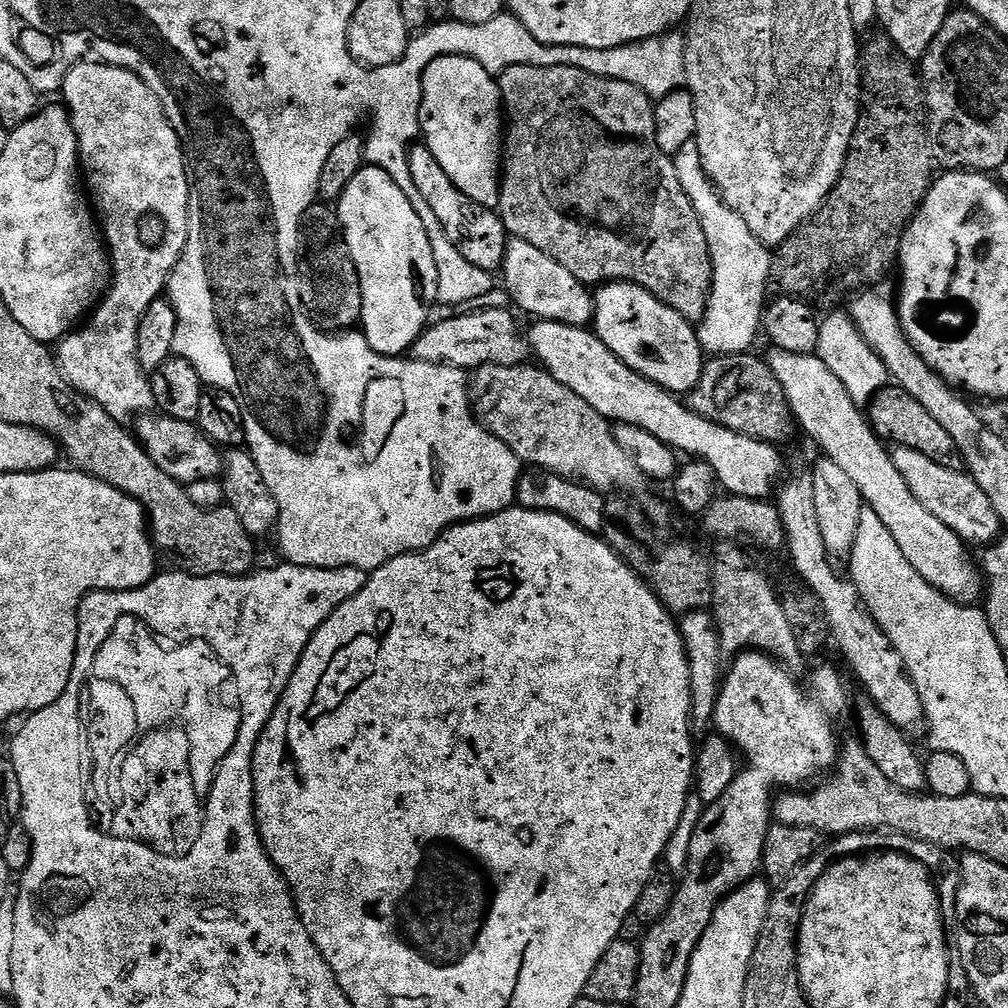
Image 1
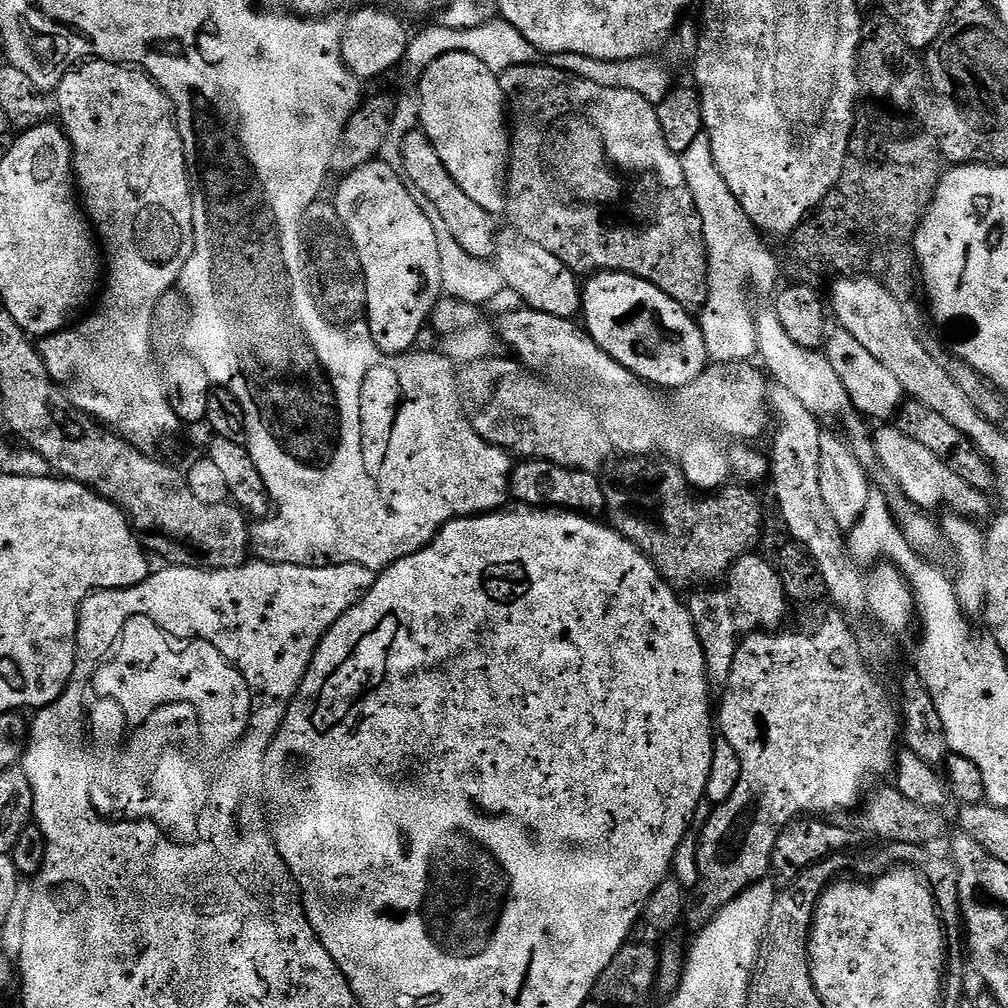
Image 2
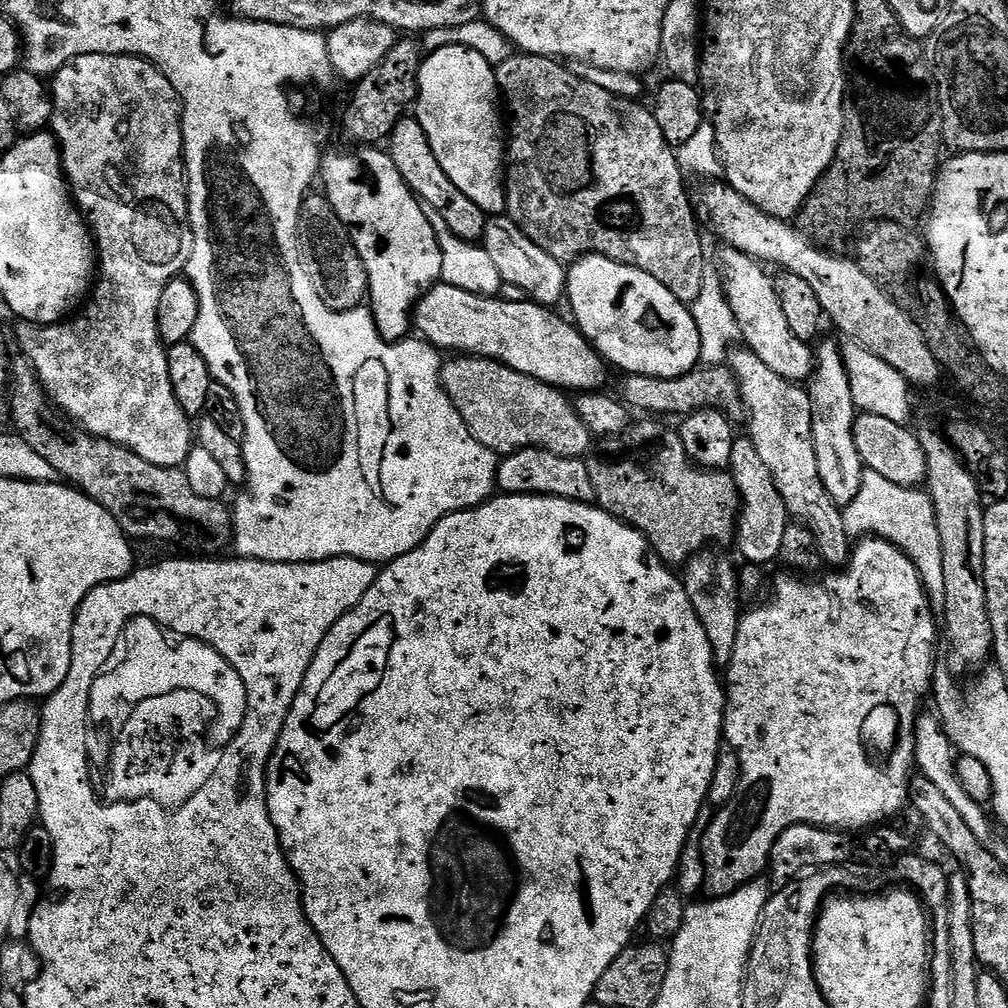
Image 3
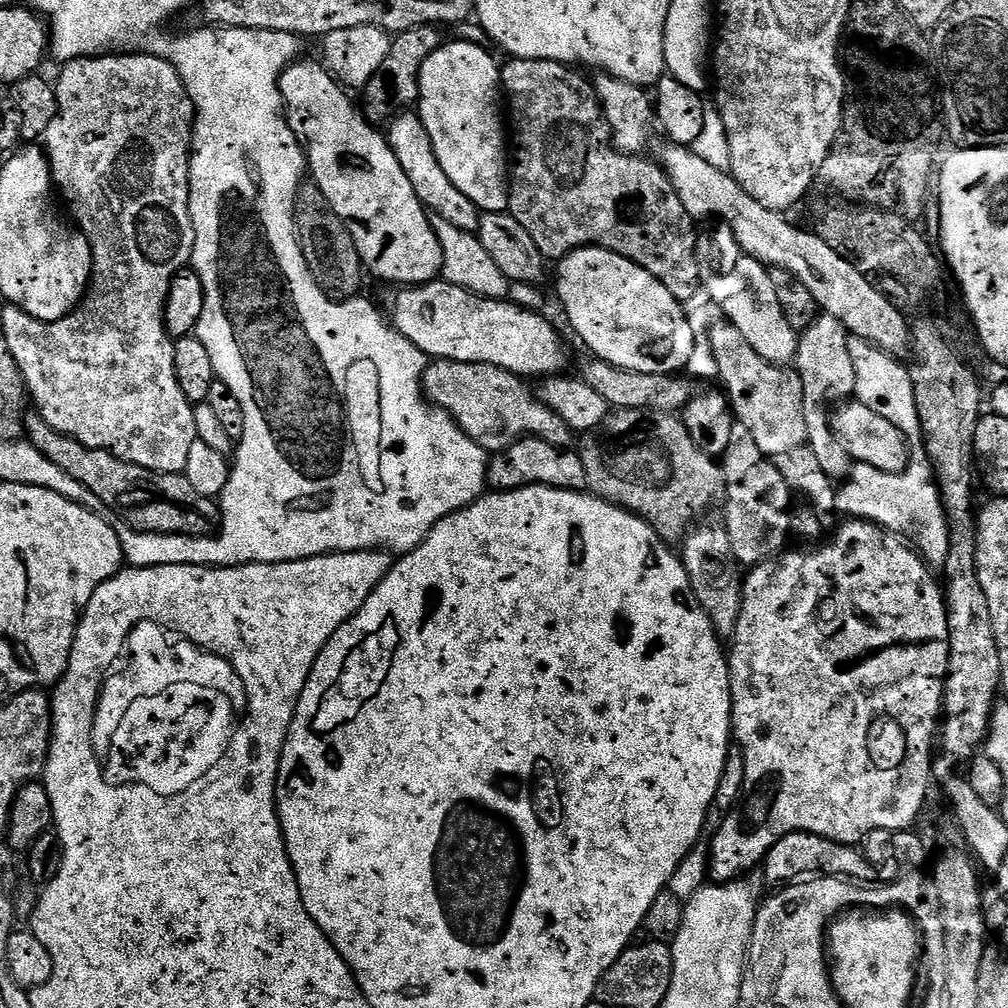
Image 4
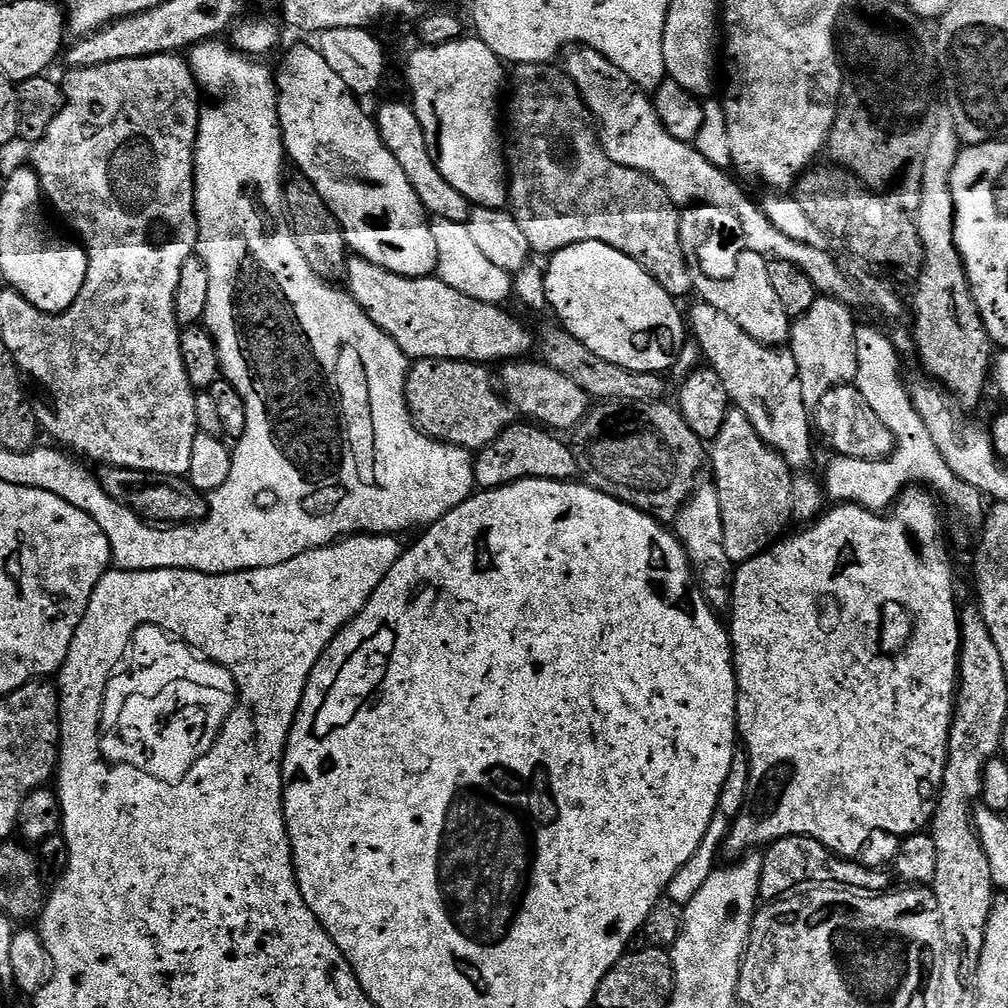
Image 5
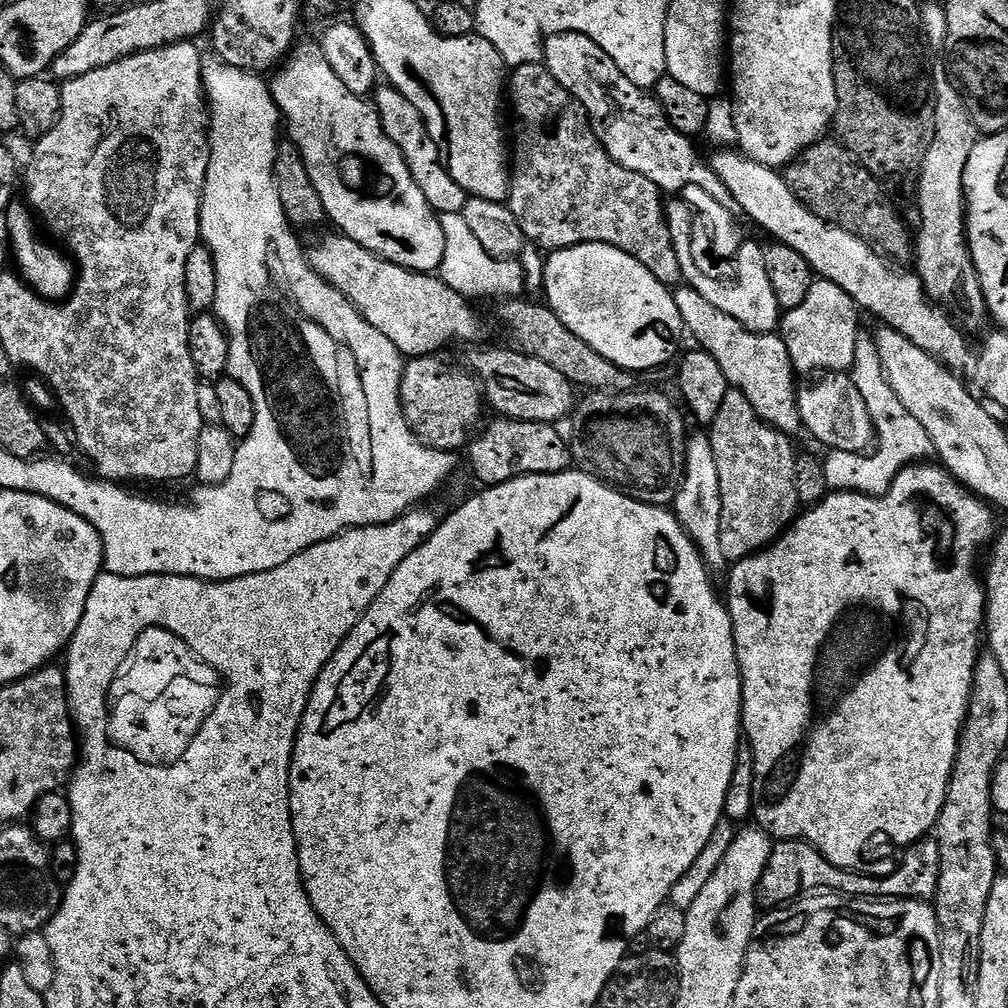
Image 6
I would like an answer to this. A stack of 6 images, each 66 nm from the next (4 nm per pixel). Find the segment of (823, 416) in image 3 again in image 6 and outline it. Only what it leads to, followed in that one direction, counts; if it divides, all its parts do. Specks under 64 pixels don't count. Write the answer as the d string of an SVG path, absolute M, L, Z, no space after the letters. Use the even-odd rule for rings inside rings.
M813 279L810 294L806 294L802 306L787 309L780 318L778 335L786 342L792 367L800 374L848 372L854 362L858 334L862 331L860 316L861 309L856 307L842 286L829 280Z

